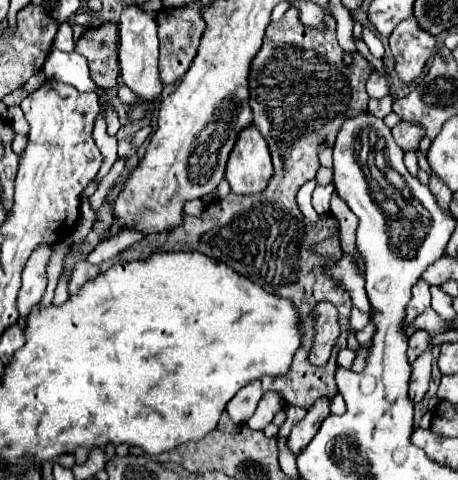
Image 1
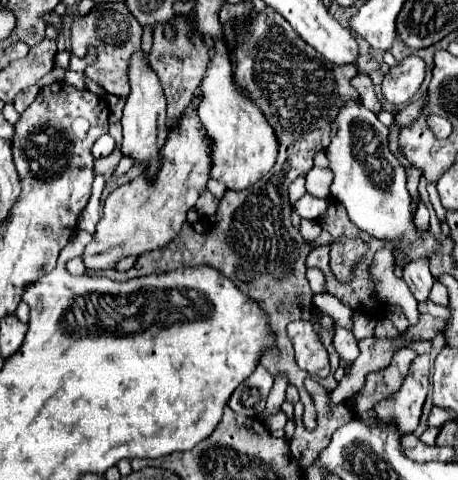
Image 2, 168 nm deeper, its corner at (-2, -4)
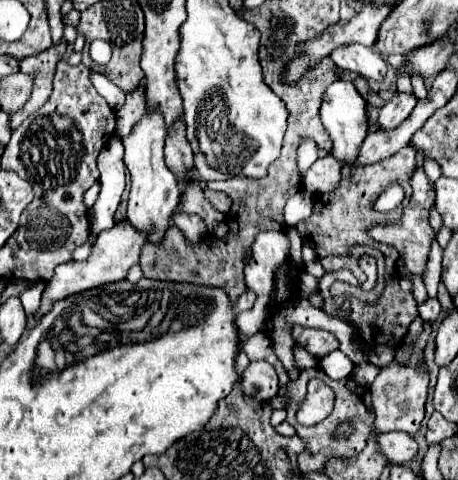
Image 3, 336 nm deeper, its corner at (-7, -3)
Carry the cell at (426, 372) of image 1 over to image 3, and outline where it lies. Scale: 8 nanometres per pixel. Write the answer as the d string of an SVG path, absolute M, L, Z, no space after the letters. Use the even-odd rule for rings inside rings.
M393 360L389 366L380 368L380 374L370 386L372 394L372 406L376 412L376 428L380 432L392 432L392 430L404 430L408 434L416 434L420 428L420 422L424 420L424 404L426 404L426 392L428 392L428 368L426 362L422 362L420 368L397 368Z

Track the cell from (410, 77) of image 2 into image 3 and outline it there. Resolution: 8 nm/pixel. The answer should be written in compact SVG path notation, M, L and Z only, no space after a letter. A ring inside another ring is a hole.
M396 92L392 100L380 110L378 122L382 128L396 128L406 116L410 116L412 108L416 106L416 94L414 92Z

